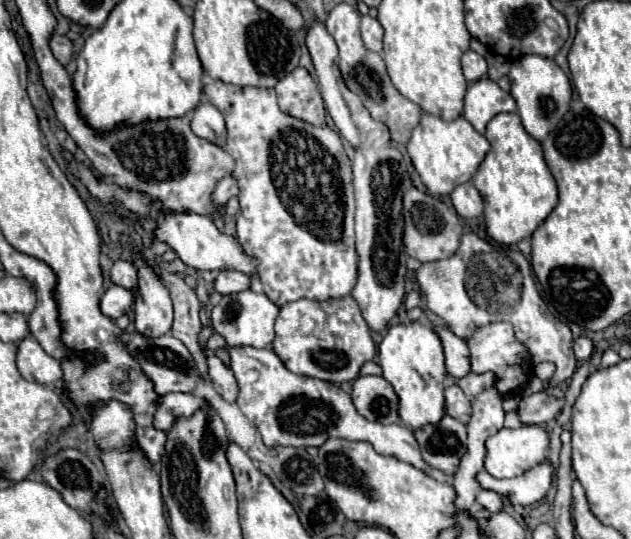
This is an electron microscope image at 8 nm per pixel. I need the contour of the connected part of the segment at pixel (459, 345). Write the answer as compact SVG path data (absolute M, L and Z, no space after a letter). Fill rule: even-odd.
M436 326L438 336L442 338L444 354L446 354L446 370L452 378L460 380L470 374L470 358L468 358L468 348L462 338L458 338L452 330Z

